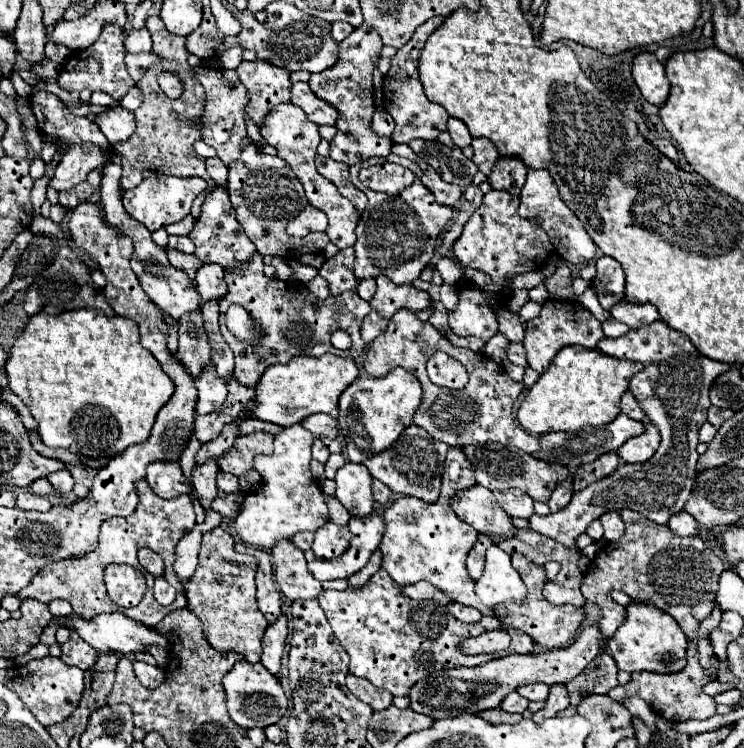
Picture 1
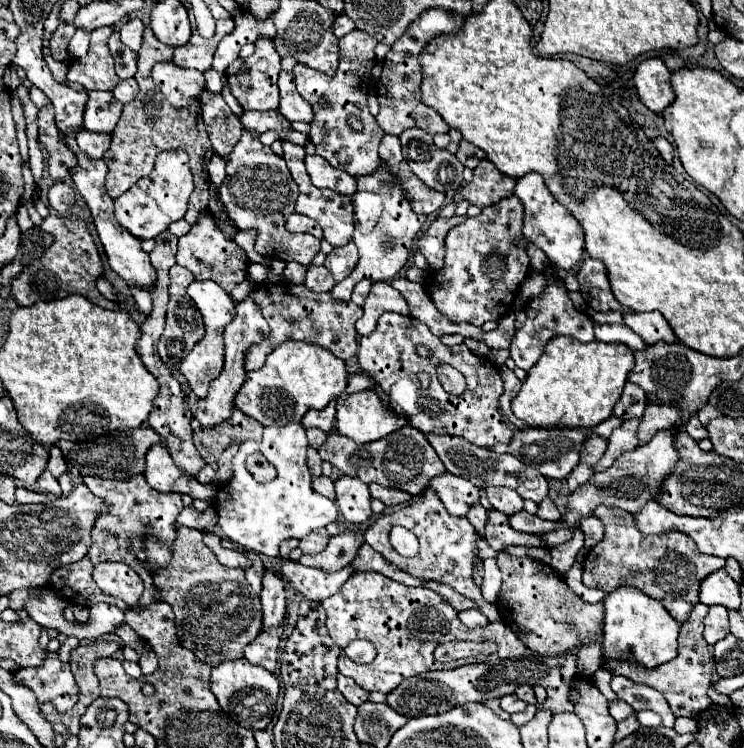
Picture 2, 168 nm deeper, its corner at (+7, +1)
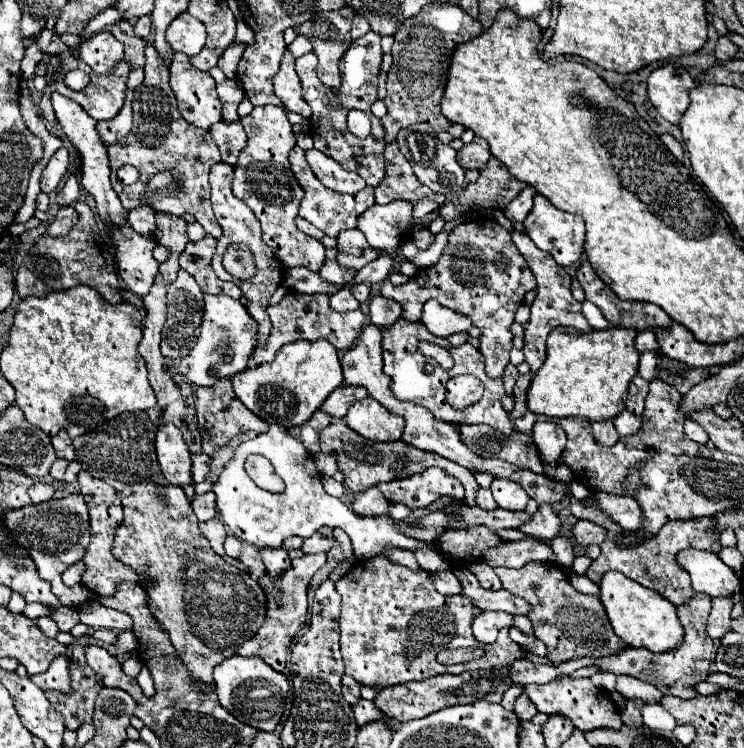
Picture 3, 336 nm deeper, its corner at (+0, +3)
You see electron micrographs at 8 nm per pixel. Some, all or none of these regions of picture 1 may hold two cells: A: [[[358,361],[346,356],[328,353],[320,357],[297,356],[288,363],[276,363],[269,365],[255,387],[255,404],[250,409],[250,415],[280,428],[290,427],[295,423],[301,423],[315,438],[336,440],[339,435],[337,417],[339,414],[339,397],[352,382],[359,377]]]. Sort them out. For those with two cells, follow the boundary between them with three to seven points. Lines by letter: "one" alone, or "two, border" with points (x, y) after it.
A: two, border (336, 418), (324, 412), (316, 412), (308, 415), (300, 422)

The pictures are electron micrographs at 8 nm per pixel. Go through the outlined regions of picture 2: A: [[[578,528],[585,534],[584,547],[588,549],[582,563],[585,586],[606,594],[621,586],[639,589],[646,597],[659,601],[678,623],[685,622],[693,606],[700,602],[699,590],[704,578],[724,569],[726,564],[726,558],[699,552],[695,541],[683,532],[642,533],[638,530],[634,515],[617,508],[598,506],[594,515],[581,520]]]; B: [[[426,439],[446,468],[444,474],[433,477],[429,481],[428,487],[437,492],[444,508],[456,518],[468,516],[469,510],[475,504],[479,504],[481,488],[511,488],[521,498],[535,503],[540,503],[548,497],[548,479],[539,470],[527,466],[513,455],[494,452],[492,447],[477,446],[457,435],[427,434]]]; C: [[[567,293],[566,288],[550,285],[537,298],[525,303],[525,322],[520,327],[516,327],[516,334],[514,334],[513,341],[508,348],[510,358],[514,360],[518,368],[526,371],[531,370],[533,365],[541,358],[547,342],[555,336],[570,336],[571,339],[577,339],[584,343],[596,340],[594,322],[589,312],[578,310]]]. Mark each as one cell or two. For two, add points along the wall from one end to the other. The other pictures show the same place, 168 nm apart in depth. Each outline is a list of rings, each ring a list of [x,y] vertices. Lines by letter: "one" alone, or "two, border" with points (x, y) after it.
A: two, border (594, 515), (604, 526), (604, 533), (600, 541), (588, 549)
B: two, border (445, 471), (462, 476), (480, 488)
C: one

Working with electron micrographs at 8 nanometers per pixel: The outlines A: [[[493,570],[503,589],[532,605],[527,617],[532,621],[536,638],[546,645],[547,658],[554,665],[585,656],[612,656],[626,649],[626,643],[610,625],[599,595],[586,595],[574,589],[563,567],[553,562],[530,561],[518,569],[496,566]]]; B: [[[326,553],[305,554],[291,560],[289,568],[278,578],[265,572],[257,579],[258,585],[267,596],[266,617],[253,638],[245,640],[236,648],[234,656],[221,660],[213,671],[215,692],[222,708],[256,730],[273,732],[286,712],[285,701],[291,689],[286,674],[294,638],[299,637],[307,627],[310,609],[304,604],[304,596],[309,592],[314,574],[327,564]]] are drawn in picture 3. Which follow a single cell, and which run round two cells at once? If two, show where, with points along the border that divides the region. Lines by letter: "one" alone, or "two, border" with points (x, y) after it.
A: one
B: two, border (235, 655), (257, 655), (278, 672), (285, 672)

